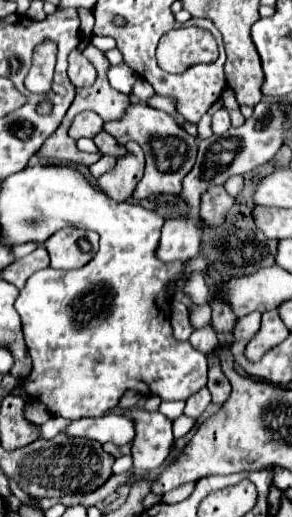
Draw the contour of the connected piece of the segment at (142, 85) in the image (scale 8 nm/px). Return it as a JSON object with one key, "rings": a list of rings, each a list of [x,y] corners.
{"rings":[[[138,79],[136,85],[134,85],[134,89],[132,89],[132,95],[134,95],[138,101],[142,101],[142,103],[144,103],[148,97],[152,97],[152,93],[154,93],[152,87],[150,87],[148,81],[144,81],[144,79]]]}

